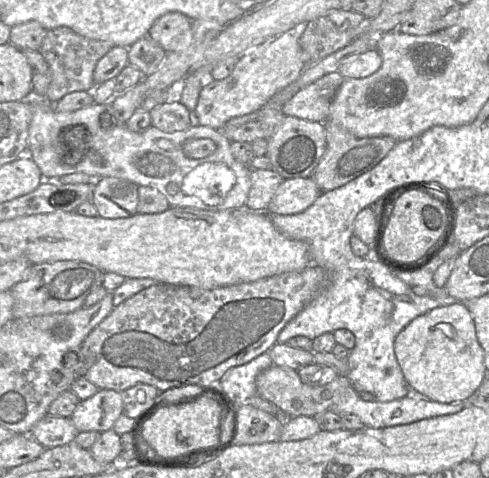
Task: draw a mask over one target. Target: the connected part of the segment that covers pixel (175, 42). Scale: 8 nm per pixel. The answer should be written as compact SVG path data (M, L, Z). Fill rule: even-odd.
M168 12L154 21L148 35L166 52L183 52L192 43L192 21L181 12Z

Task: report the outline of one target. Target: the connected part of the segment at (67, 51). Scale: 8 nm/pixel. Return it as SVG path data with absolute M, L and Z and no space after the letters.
M68 27L48 29L39 49L51 73L51 82L44 100L54 104L71 92L93 91L96 86L93 78L96 64L114 46L110 41L84 37Z

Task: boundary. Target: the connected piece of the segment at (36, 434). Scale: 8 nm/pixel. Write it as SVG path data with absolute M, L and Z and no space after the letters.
M47 414L33 426L30 436L46 449L73 442L78 433L70 417Z

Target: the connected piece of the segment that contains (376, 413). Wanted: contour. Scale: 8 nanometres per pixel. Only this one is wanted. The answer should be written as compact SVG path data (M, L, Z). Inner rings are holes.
M350 387L342 395L342 397L340 397L339 402L335 404L331 410L337 413L348 413L358 416L364 427L386 428L399 425L408 425L425 419L456 414L460 412L467 404L468 402L444 404L414 394L389 402L364 401L360 398L359 393L353 387Z

